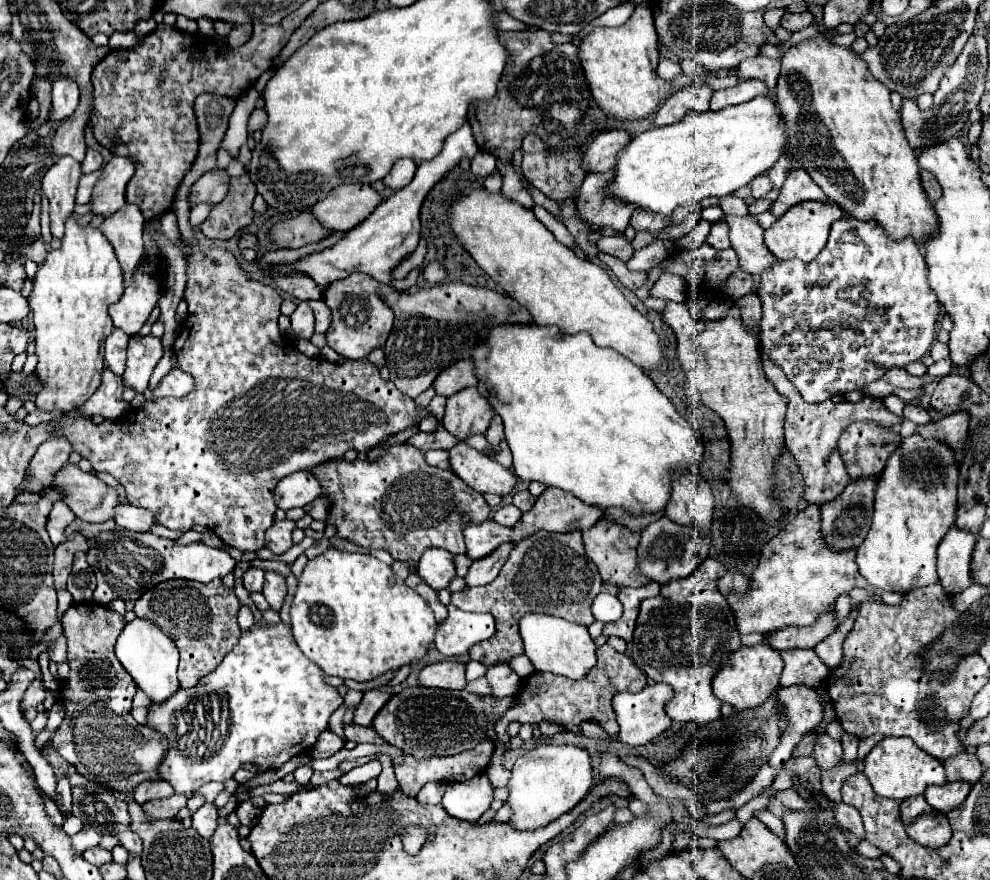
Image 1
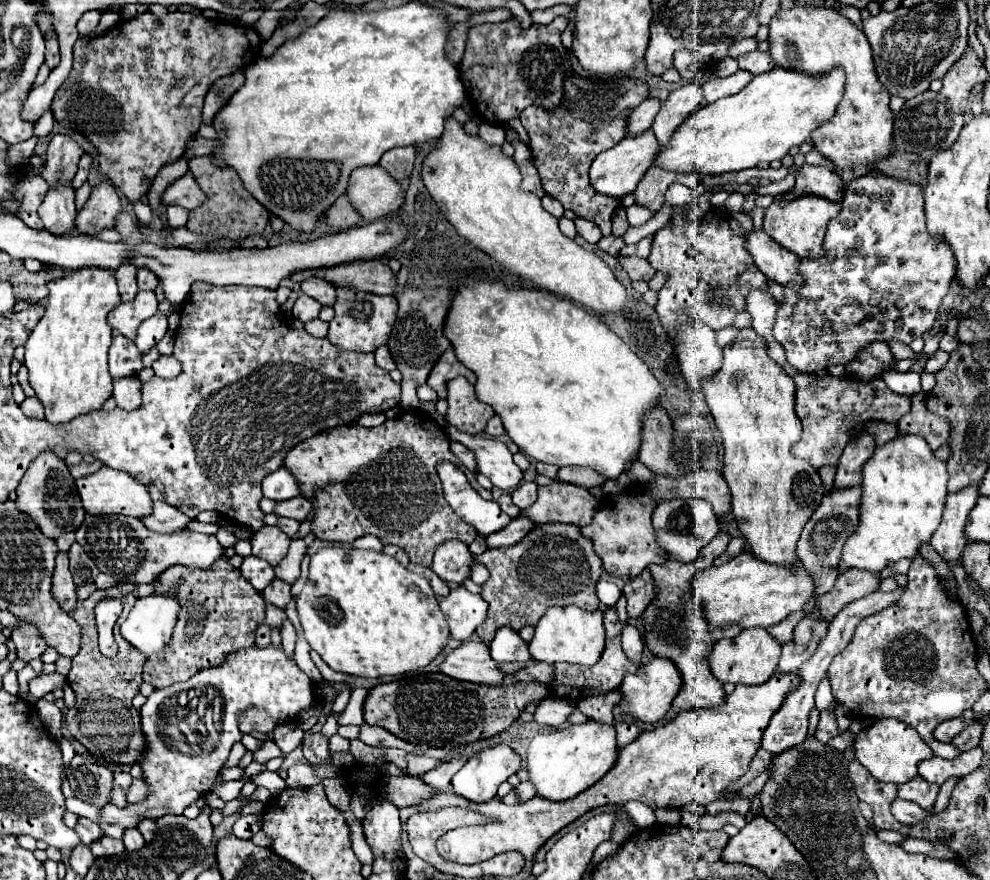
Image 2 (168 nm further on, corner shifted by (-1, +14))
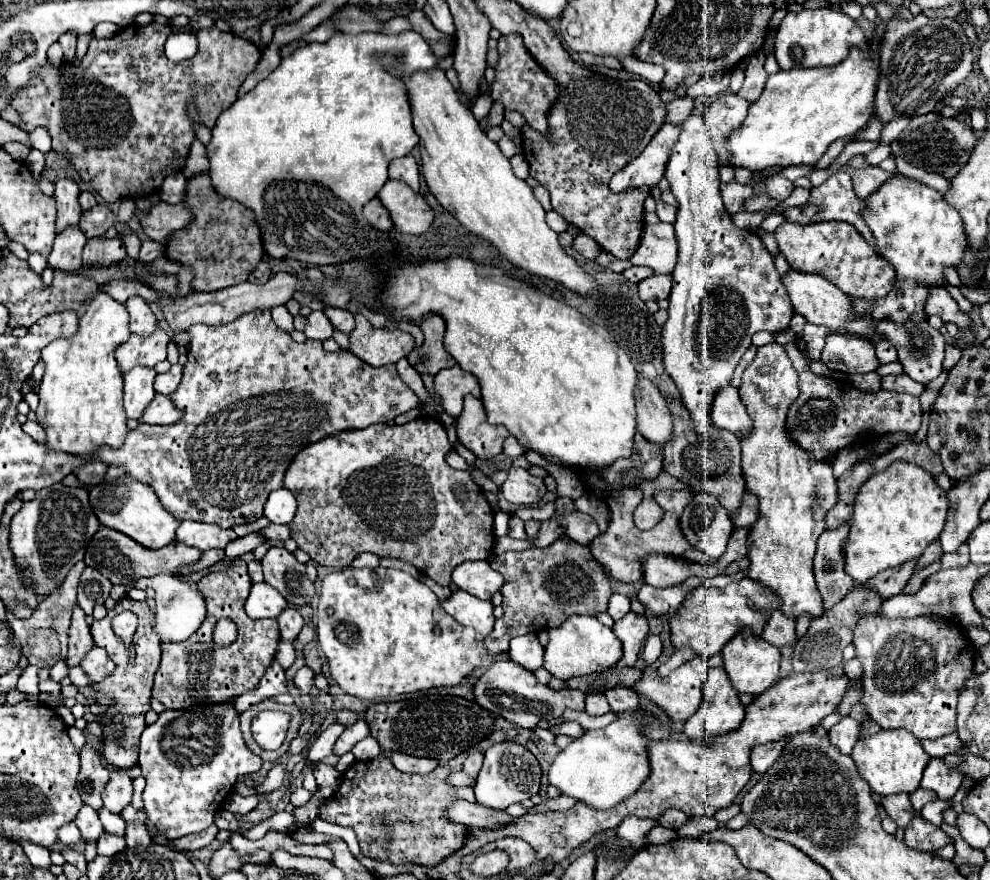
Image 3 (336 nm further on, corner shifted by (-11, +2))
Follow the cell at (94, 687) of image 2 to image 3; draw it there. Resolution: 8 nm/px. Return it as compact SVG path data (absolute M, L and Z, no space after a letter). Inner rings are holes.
M123 597L121 601L117 601L117 605L115 605L113 609L107 611L107 617L103 617L103 619L99 619L99 621L95 619L93 625L91 625L91 635L93 635L95 645L103 647L103 649L109 653L109 657L117 663L117 673L105 677L101 683L93 683L91 687L93 687L93 691L95 691L97 695L105 695L105 697L111 697L111 699L113 699L113 705L99 705L97 699L95 699L95 703L97 703L99 725L103 727L103 735L101 735L103 751L101 751L101 755L103 755L103 759L105 759L109 765L115 765L115 767L121 767L121 769L131 769L131 767L137 765L137 757L139 757L139 755L137 755L137 753L139 753L139 737L141 737L141 733L143 733L143 729L145 729L145 713L151 709L149 699L151 699L151 687L153 687L153 675L155 675L155 671L157 671L157 667L159 667L159 661L161 661L161 643L159 643L159 637L157 637L155 631L153 631L153 617L155 617L155 615L151 613L151 609L149 609L149 605L147 605L145 601L133 601L133 599L129 599L129 597ZM123 607L129 607L133 613L139 615L137 633L135 633L135 637L133 637L133 647L135 647L135 653L137 653L137 659L135 659L133 665L127 663L127 651L125 651L123 643L115 637L115 633L113 633L113 629L111 629L111 619L113 619L113 615L119 613Z

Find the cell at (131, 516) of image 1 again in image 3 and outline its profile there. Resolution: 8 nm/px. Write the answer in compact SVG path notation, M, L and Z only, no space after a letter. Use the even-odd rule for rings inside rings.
M181 521L181 525L175 531L175 537L179 543L195 547L199 551L215 549L215 547L225 547L229 541L235 539L233 529L221 529L217 525L207 525L207 523L197 523L197 521Z

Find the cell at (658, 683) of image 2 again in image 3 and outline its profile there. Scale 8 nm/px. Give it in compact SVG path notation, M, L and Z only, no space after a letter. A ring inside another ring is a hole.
M693 657L691 661L673 669L667 677L659 677L657 671L645 671L643 677L633 685L633 691L651 699L659 709L665 711L665 715L671 721L687 721L701 705L701 687L705 681L705 671L707 671L705 661L701 657Z

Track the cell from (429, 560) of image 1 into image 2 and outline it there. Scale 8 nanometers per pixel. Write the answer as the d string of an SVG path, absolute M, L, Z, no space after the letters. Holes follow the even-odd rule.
M445 541L437 547L433 557L433 571L447 583L463 585L465 579L471 577L471 567L475 565L475 557L463 541Z

